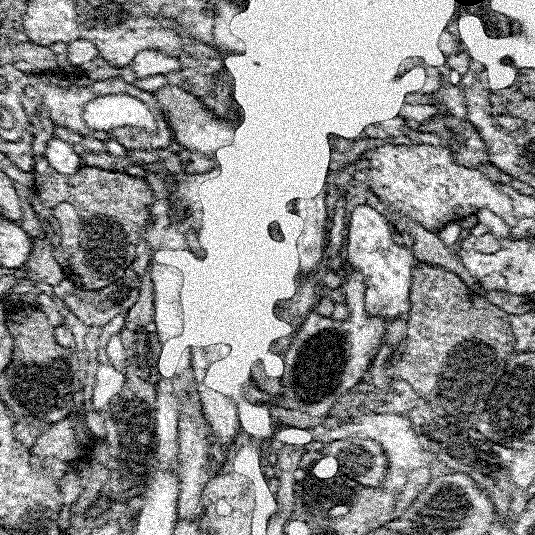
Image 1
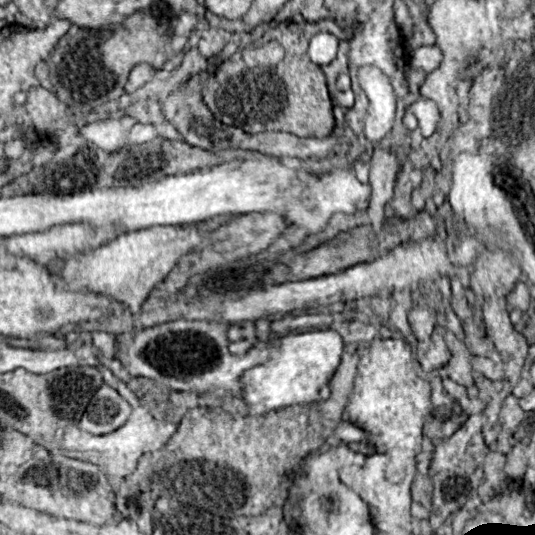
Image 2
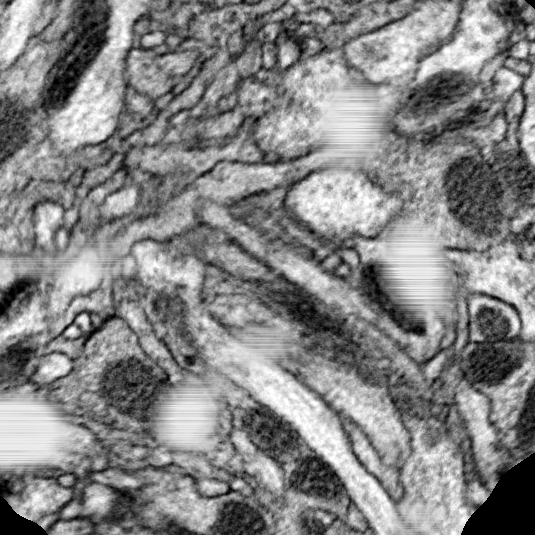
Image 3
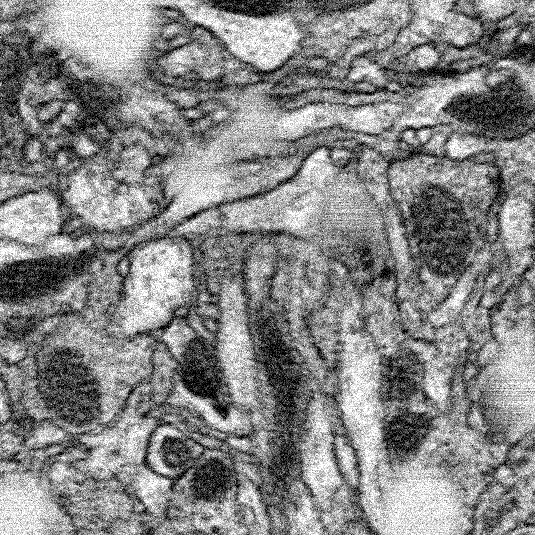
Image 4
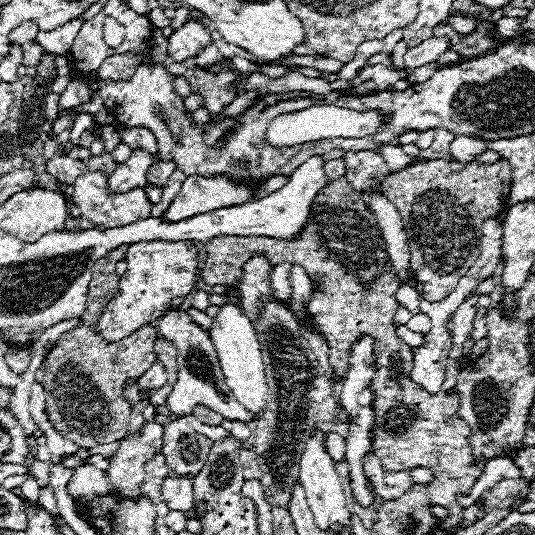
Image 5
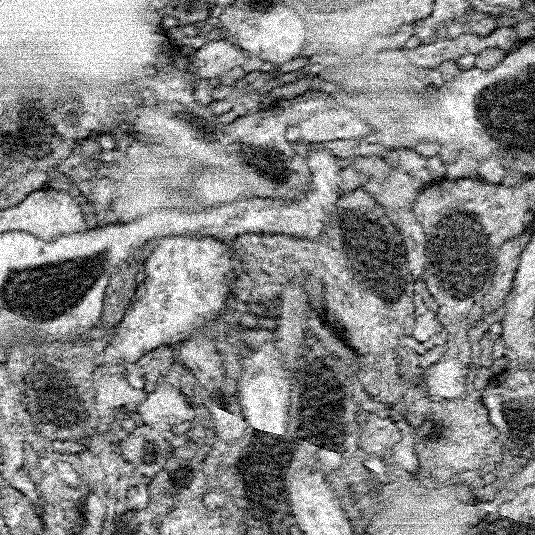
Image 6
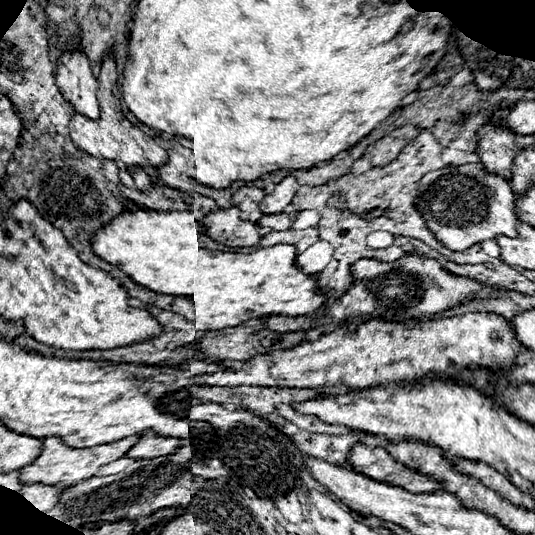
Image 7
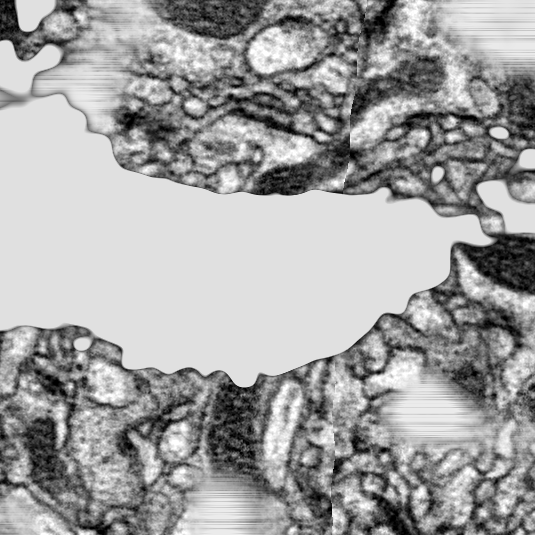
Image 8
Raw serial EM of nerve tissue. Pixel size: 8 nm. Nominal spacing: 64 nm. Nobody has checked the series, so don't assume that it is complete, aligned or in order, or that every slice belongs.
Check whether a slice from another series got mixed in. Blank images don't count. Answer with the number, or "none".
7

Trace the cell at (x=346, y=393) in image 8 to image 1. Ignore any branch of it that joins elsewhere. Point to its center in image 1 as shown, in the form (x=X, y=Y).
(x=328, y=360)

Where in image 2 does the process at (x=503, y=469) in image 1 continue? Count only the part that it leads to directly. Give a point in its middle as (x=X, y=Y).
(x=133, y=501)

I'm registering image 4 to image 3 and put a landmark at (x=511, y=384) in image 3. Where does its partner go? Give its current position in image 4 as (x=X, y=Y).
(x=212, y=512)

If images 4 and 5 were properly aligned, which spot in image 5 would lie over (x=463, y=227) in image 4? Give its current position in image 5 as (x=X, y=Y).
(x=469, y=232)

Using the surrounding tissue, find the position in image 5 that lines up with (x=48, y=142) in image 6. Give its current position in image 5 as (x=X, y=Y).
(x=42, y=141)

